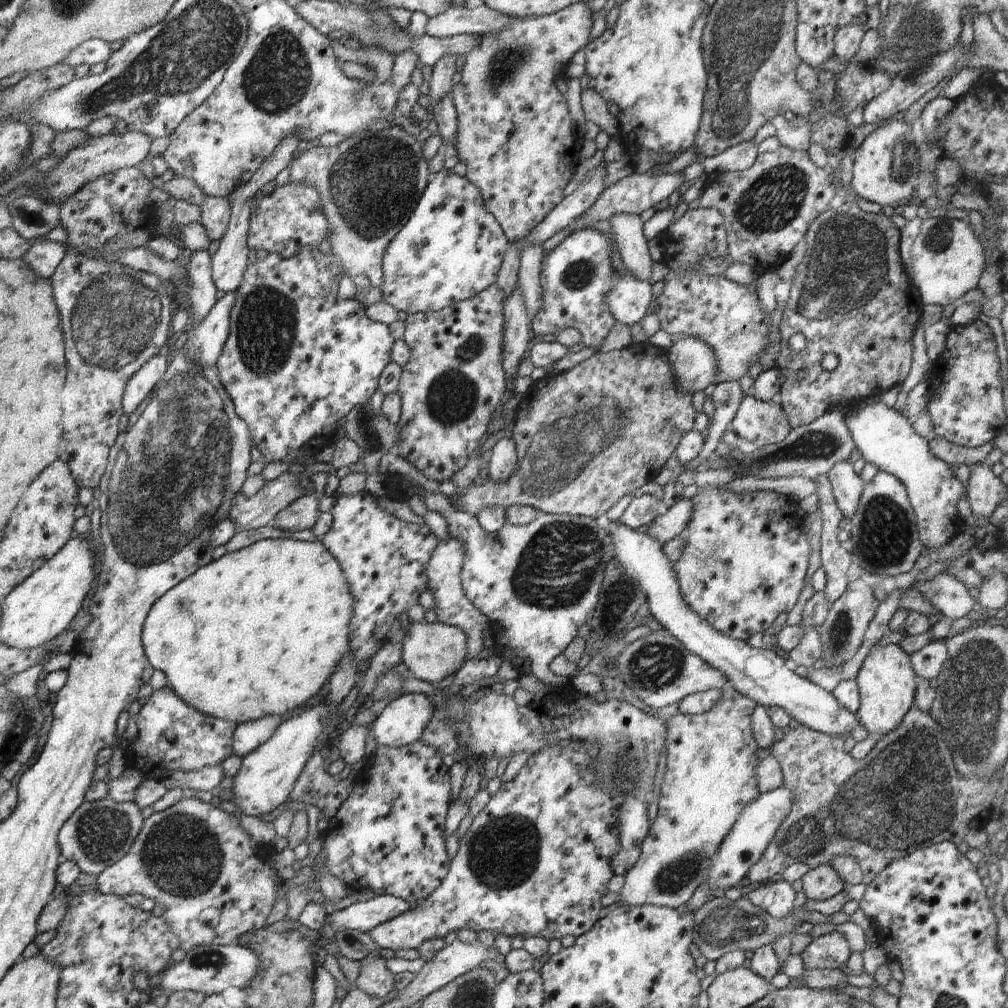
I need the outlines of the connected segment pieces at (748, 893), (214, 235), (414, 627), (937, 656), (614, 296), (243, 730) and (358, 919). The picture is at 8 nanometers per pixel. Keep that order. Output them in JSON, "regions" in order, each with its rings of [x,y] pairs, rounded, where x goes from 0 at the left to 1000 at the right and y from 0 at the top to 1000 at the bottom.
{"regions":[[[[774,873],[755,877],[754,879],[741,879],[738,889],[756,901],[770,913],[774,913],[786,906],[790,885],[782,874]]],[[[204,194],[198,205],[199,223],[211,243],[215,243],[222,234],[228,216],[228,200],[225,196]]],[[[408,616],[399,637],[398,657],[403,660],[409,672],[432,681],[458,663],[464,649],[462,636],[462,629],[450,620]]],[[[937,636],[923,637],[913,647],[902,649],[907,669],[917,674],[930,673],[940,653]]],[[[614,274],[609,286],[601,292],[601,302],[607,313],[625,325],[643,312],[646,300],[647,283],[625,274]]],[[[264,710],[258,714],[235,718],[230,732],[230,746],[236,752],[242,752],[262,738],[274,726],[280,714],[278,710]]],[[[372,888],[368,893],[354,895],[342,902],[324,907],[321,917],[328,918],[333,926],[335,923],[355,923],[364,926],[376,917],[397,909],[410,899],[410,896],[405,897],[392,889]]]]}

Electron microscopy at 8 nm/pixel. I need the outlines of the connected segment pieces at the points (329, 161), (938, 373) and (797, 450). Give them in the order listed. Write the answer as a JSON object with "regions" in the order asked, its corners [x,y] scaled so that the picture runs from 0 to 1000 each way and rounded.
{"regions":[[[[393,124],[373,131],[362,130],[358,134],[346,135],[331,146],[319,146],[312,141],[307,144],[307,149],[295,152],[289,159],[288,182],[306,183],[317,190],[319,210],[327,222],[327,234],[324,237],[335,260],[340,262],[341,274],[350,276],[361,273],[369,285],[379,286],[379,254],[387,239],[407,216],[429,176],[419,148],[419,137]]],[[[966,316],[958,322],[944,322],[938,334],[938,345],[931,353],[924,371],[920,406],[929,434],[969,445],[996,429],[999,414],[992,356],[988,351],[986,330],[978,320]]],[[[823,408],[802,422],[787,424],[776,438],[753,443],[744,449],[735,448],[732,443],[715,438],[693,466],[724,464],[734,468],[734,473],[740,468],[740,471],[748,474],[786,474],[786,472],[810,474],[813,470],[821,470],[831,458],[841,458],[848,444],[837,411]]]]}

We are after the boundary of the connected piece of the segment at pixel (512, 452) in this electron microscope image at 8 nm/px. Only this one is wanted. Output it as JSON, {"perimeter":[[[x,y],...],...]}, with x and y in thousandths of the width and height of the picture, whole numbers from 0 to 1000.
{"perimeter":[[[502,433],[489,442],[489,450],[484,459],[485,476],[488,478],[502,478],[513,461],[513,446],[510,438]]]}

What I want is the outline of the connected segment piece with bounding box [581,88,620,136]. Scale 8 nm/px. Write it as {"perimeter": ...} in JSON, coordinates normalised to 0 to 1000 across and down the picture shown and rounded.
{"perimeter":[[[582,87],[576,91],[576,103],[579,116],[589,121],[595,129],[599,129],[603,135],[609,135],[614,131],[614,118],[605,113],[602,101],[589,87]]]}

